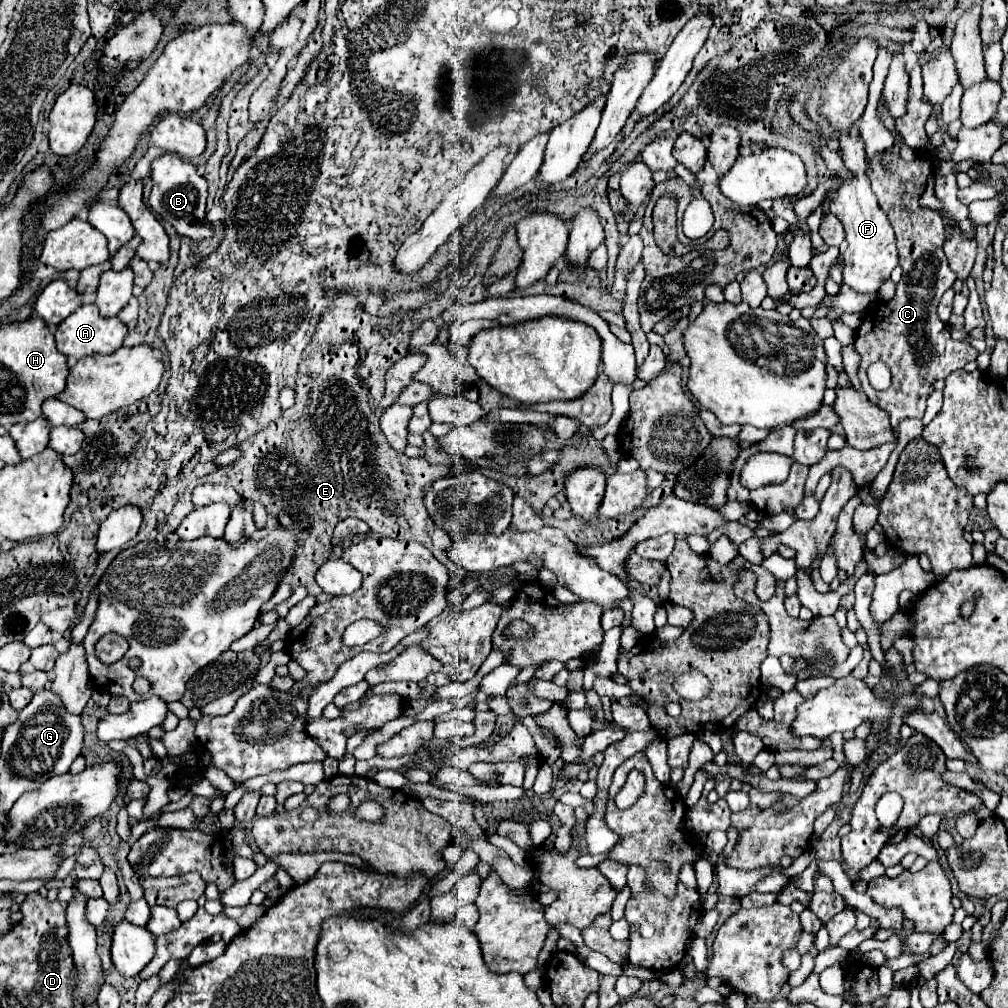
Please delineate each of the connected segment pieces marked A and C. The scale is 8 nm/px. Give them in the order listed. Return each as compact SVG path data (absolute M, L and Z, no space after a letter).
M94 304L80 306L74 310L58 328L56 328L56 348L64 356L84 358L90 354L112 354L118 348L122 348L124 338L128 334L128 326L120 322L118 318L100 318Z
M900 162L898 174L878 170L882 176L870 174L872 192L878 196L880 208L886 212L898 240L898 254L902 266L902 282L896 284L896 296L890 302L876 302L862 322L856 334L854 348L860 354L860 384L862 390L874 390L868 384L866 370L874 362L884 362L892 372L892 386L884 392L874 390L874 404L884 408L890 414L892 428L898 426L900 418L922 418L926 410L926 398L932 392L932 382L946 378L950 372L964 368L970 360L974 362L978 352L964 344L956 342L950 336L948 324L940 322L936 316L936 306L942 294L954 284L956 276L948 266L944 256L944 222L942 216L934 210L922 208L918 204L926 178L930 174L930 164L916 162Z

